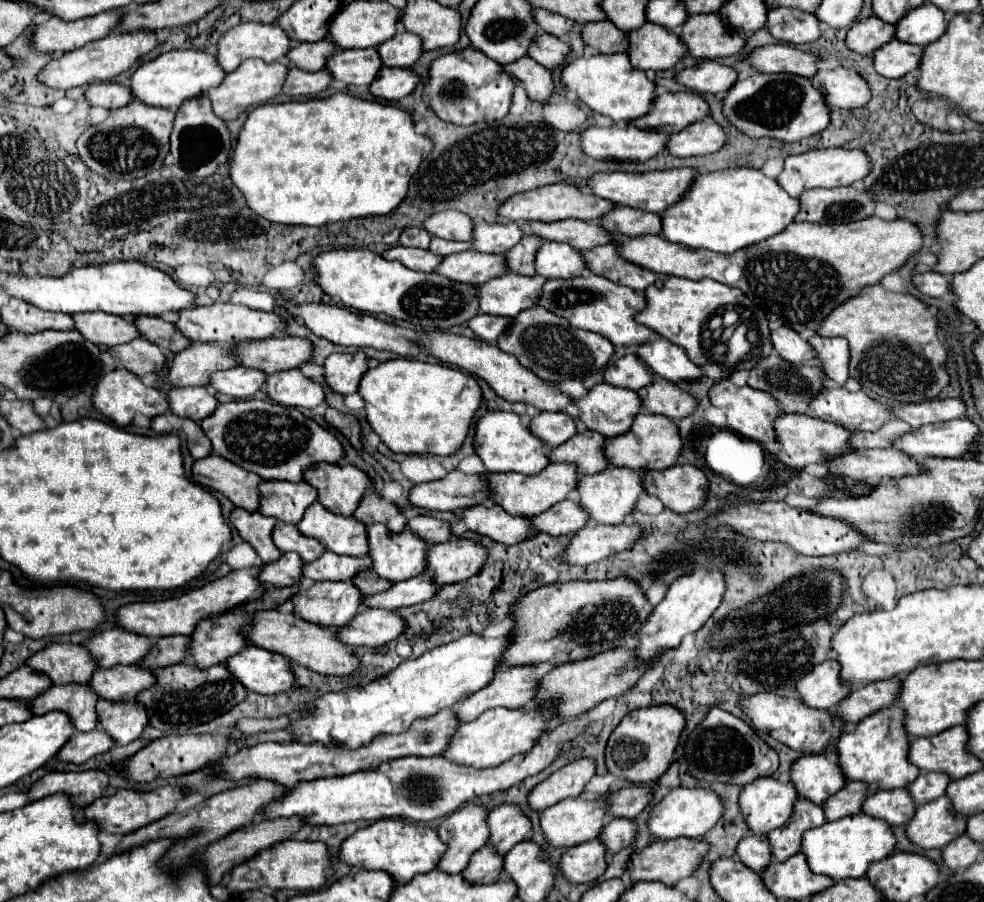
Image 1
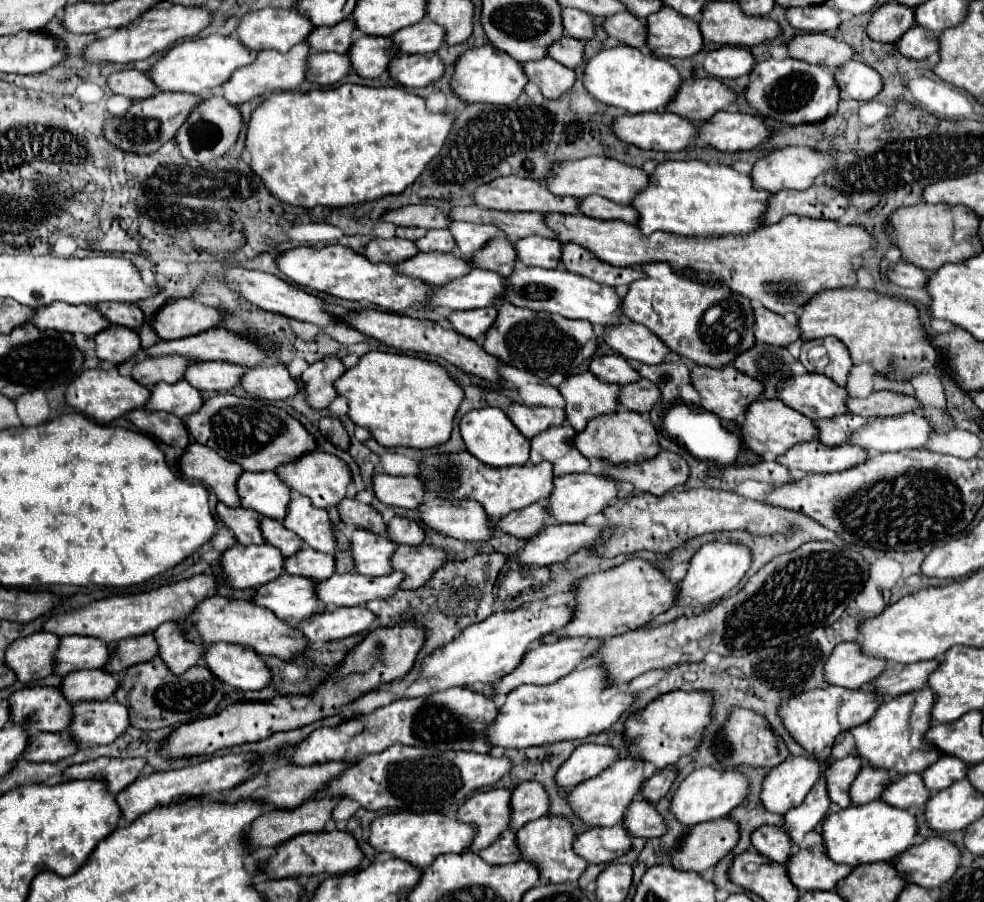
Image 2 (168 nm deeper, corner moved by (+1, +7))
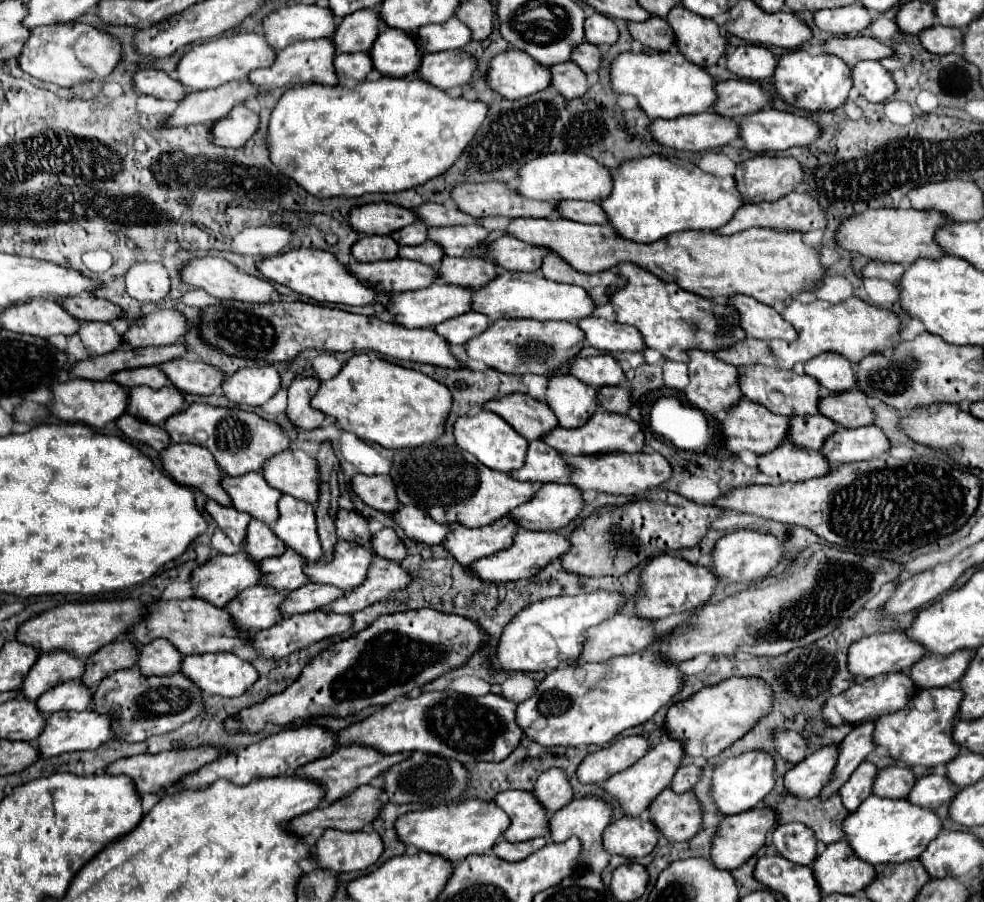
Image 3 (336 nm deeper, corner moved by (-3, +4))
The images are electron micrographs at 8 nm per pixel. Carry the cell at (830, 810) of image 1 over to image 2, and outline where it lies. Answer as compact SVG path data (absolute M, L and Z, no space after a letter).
M869 765L863 767L851 785L851 801L863 805L873 799L879 799L883 789L889 785L889 781L891 775L887 769L873 769Z

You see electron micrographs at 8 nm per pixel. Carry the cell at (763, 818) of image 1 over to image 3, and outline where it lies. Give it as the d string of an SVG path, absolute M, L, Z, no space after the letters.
M837 746L821 748L795 764L785 774L785 790L795 798L817 798L821 788L829 782L833 764L837 762Z

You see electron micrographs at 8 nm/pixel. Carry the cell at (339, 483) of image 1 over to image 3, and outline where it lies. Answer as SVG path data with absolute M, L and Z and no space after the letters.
M291 448L281 456L273 456L265 462L261 474L273 488L297 500L315 504L319 498L319 464L301 450Z

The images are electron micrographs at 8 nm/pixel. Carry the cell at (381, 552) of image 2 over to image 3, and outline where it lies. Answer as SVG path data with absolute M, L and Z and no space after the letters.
M341 540L337 542L335 556L331 562L307 564L305 574L311 578L311 582L333 584L341 590L353 590L365 582L373 558L373 550Z

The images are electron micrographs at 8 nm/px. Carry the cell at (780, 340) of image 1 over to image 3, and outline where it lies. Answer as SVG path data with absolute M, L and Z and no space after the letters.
M735 296L729 300L741 314L741 328L757 340L787 340L793 342L797 340L795 328L781 318L771 306L765 306L751 296Z

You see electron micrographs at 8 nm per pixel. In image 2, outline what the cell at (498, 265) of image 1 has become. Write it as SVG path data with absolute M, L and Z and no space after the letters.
M417 253L409 261L397 263L395 269L429 285L445 285L469 273L471 263L457 259L451 253Z

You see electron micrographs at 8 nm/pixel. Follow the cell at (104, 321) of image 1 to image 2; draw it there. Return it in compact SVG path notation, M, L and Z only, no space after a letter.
M53 303L41 309L33 309L29 323L37 325L37 329L53 329L63 333L83 333L93 337L101 329L109 327L109 321L89 305L67 305L67 303Z

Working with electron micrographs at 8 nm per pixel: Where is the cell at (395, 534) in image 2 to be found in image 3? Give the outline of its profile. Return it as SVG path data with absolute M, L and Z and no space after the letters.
M383 528L381 532L373 534L371 550L381 558L389 558L389 560L397 560L397 562L407 556L407 548L405 548L403 540L395 534L393 528Z

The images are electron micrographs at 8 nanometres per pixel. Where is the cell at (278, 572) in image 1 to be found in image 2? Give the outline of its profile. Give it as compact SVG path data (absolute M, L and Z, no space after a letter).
M239 545L229 547L221 557L221 569L231 589L253 589L279 577L283 557L273 545Z

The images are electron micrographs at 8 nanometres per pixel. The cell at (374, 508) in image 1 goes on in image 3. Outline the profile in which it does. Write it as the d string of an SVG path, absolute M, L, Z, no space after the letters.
M339 510L337 512L337 536L341 540L357 542L361 546L369 546L371 532L369 532L369 520L357 514L355 510Z

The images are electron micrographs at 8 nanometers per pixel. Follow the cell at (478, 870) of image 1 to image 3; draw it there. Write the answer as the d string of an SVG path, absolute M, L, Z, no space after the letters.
M533 838L533 840L525 840L525 842L517 842L517 844L499 840L499 842L493 846L493 852L495 852L495 856L499 856L501 860L519 862L519 860L525 860L527 856L531 856L533 852L537 852L539 848L543 848L545 844L547 844L547 838Z

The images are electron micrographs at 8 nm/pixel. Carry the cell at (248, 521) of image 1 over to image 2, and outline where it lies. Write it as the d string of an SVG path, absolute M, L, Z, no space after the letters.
M217 503L217 515L219 519L235 533L235 539L241 545L261 545L265 543L261 529L259 529L259 515L251 509L243 507L227 507L223 503Z

